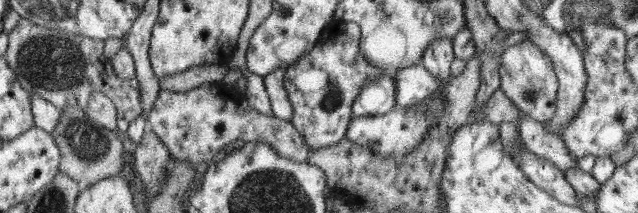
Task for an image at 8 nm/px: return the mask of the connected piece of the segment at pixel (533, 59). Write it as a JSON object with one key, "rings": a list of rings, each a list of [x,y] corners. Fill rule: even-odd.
{"rings":[[[528,39],[514,43],[500,55],[500,89],[524,114],[539,122],[546,122],[557,113],[560,81],[550,57]]]}

